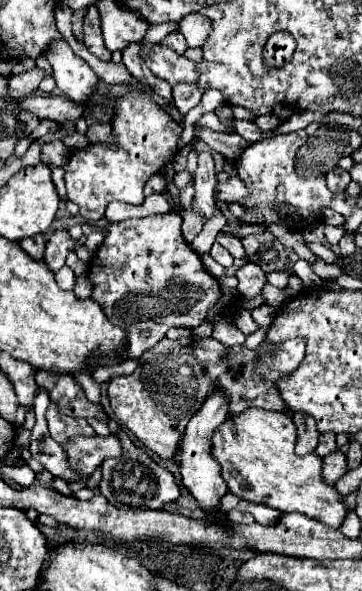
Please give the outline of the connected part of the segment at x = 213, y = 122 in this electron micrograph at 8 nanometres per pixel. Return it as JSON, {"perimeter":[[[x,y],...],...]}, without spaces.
{"perimeter":[[[209,112],[209,114],[203,114],[203,118],[199,120],[199,126],[207,126],[207,128],[211,128],[211,130],[215,130],[215,132],[233,132],[233,124],[231,122],[221,122],[217,116],[215,116],[215,112]]]}

